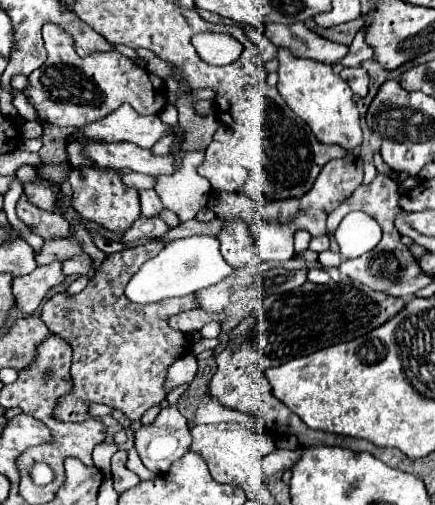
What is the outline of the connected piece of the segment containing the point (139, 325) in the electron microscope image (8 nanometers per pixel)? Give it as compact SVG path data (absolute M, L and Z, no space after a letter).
M149 242L137 248L109 254L87 288L73 298L65 294L53 296L41 312L41 320L51 332L71 342L73 390L59 400L55 416L59 420L79 422L89 414L79 414L79 402L99 402L119 408L132 422L142 418L147 408L165 398L165 372L173 360L189 348L189 336L167 326L167 318L193 308L193 296L169 298L157 304L135 304L125 296L125 286L143 262L157 256L163 244Z

